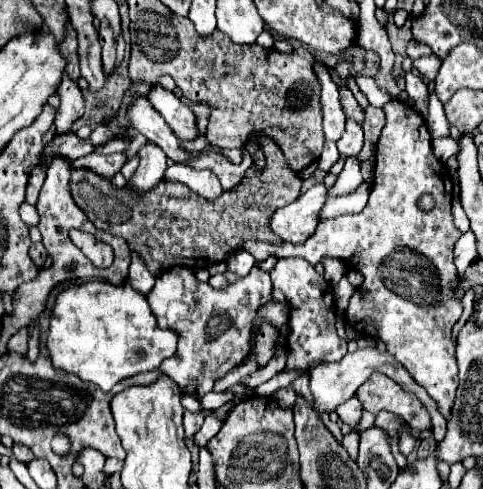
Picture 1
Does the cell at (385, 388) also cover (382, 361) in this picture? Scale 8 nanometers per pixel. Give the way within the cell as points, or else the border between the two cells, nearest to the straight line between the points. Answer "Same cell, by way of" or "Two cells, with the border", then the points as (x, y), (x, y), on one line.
Two cells, with the border (357, 395), (358, 388), (365, 384), (366, 380), (369, 380), (374, 372), (381, 372), (383, 375), (395, 380), (406, 392), (415, 393), (422, 404)

